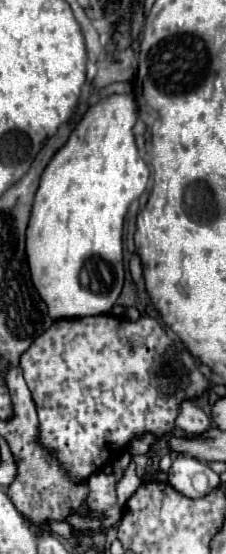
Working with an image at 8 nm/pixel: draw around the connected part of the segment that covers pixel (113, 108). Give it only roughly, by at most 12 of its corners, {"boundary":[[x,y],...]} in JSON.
{"boundary":[[135,98],[89,106],[27,228],[49,316],[107,314],[149,182]]}

